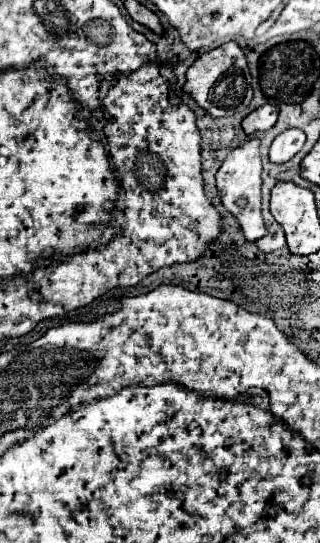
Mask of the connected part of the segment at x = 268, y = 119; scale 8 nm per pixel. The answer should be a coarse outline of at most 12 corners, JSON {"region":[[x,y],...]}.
{"region":[[271,104],[245,116],[245,134],[273,128],[277,108]]}

